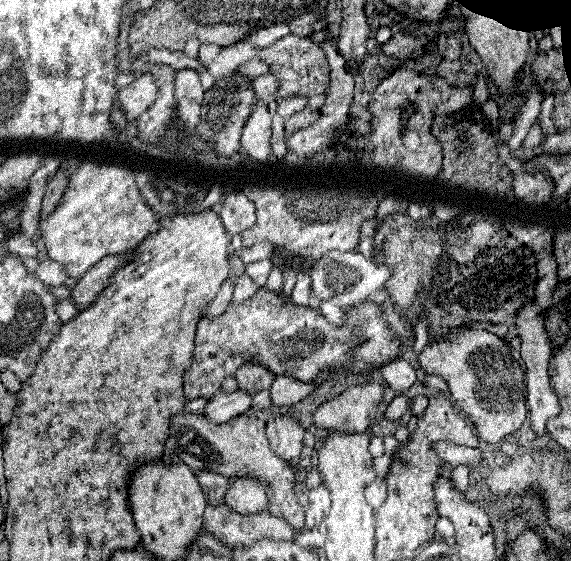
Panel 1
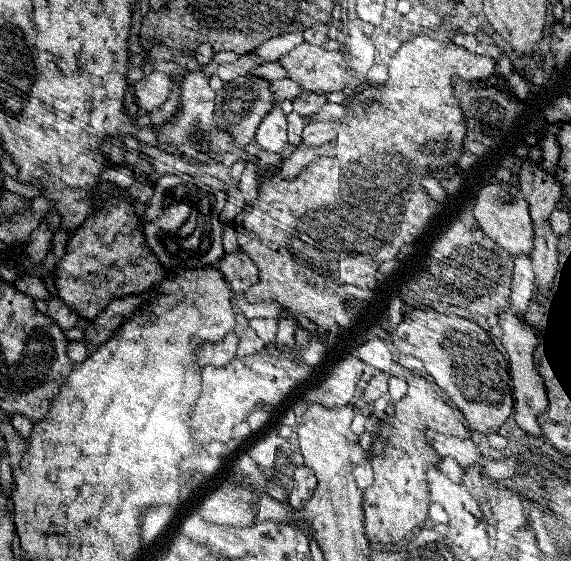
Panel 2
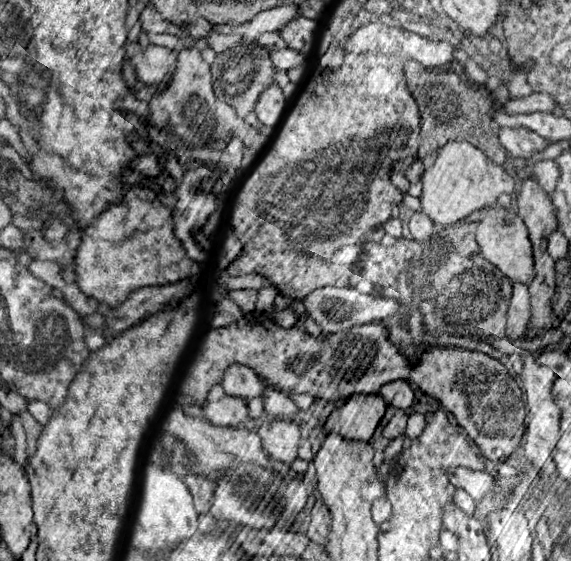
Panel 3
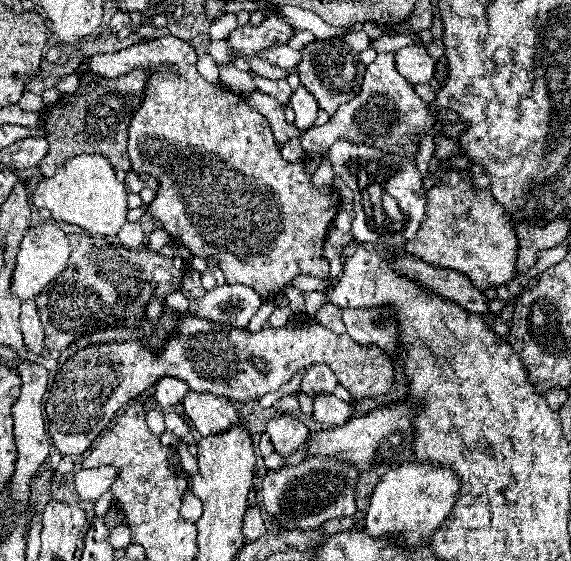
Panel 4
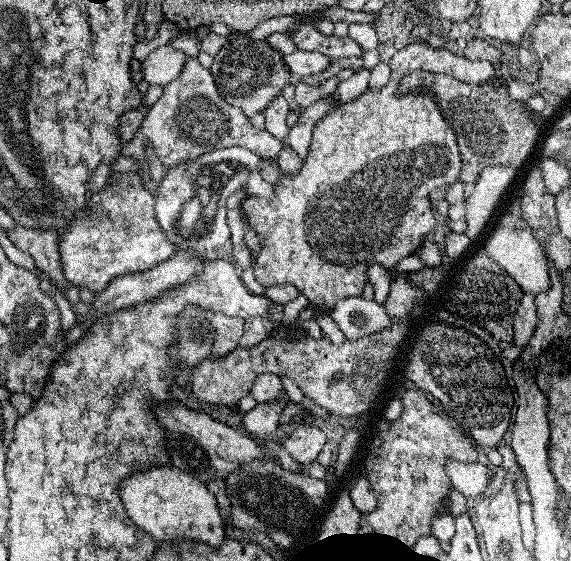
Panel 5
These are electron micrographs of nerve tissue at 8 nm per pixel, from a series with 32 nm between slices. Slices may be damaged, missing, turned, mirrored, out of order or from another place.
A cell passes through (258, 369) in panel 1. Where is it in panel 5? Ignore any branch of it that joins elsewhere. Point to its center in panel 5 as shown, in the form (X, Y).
(269, 388)

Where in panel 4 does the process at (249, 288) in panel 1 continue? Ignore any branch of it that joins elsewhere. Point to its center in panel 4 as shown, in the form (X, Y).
(329, 316)

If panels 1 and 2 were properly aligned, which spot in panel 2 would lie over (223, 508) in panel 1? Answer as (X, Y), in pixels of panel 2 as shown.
(201, 519)

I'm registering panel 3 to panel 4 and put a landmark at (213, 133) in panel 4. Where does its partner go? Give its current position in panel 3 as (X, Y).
(333, 120)

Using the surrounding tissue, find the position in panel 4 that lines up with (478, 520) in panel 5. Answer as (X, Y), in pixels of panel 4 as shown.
(81, 527)

